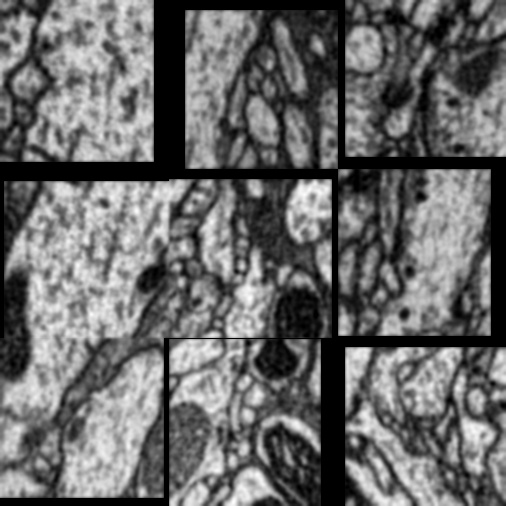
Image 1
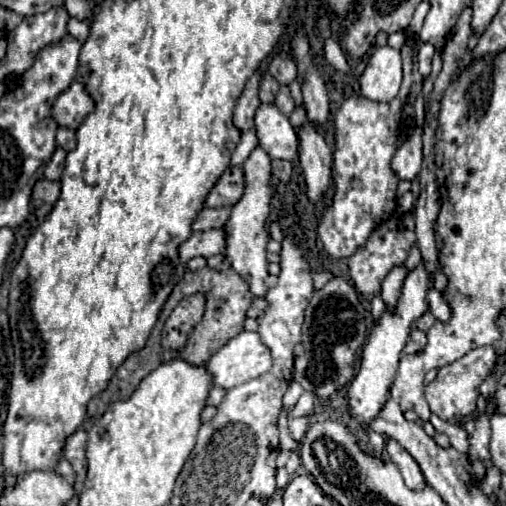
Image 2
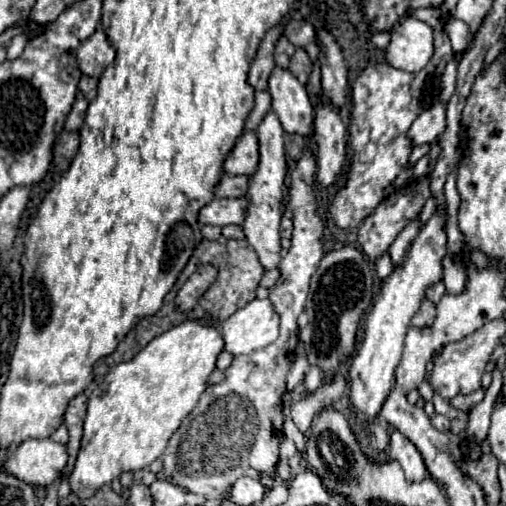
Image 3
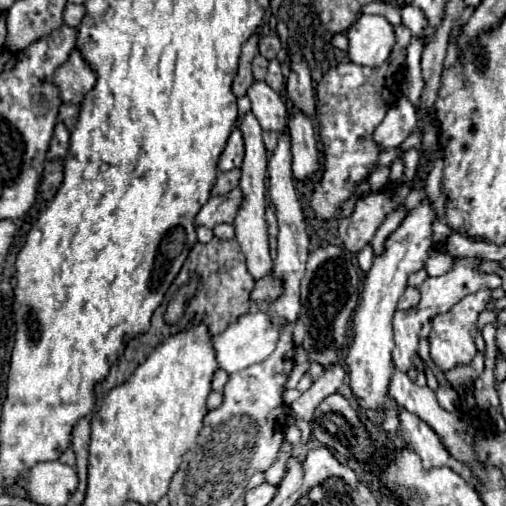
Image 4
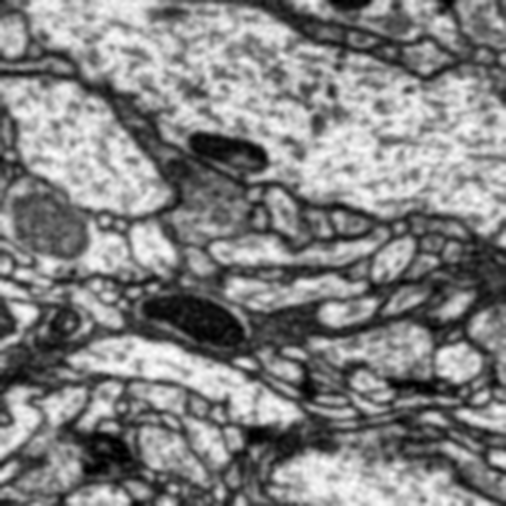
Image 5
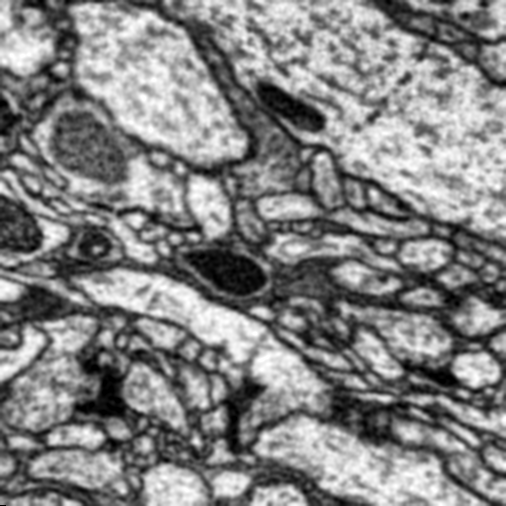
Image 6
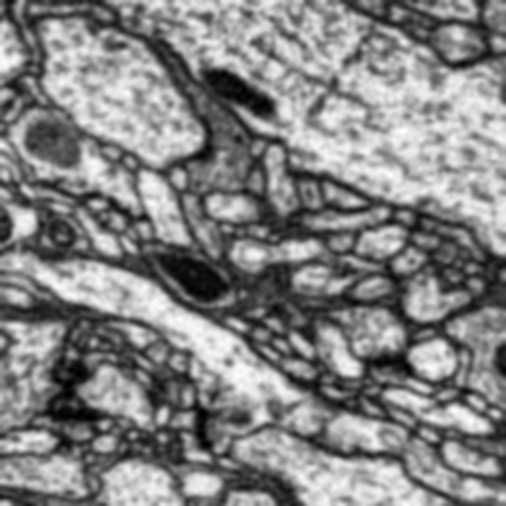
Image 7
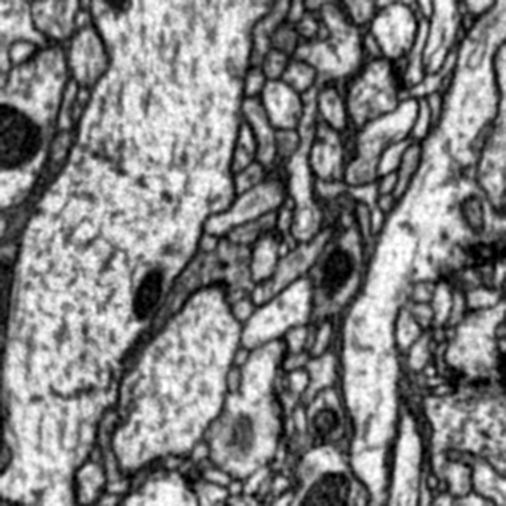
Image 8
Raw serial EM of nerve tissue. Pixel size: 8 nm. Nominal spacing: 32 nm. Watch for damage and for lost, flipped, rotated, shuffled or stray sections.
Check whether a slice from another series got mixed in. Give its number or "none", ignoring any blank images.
none

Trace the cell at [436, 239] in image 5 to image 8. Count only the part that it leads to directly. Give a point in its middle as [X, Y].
[274, 66]

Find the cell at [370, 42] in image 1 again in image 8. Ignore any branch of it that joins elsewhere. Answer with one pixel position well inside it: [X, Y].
[394, 26]

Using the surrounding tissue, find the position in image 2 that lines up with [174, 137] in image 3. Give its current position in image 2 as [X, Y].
[158, 179]

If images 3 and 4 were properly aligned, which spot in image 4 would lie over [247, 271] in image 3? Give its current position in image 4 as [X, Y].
[237, 277]

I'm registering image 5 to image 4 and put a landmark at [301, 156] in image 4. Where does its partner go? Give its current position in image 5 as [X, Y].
[345, 308]

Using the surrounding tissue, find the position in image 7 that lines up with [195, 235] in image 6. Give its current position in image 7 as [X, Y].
[150, 229]

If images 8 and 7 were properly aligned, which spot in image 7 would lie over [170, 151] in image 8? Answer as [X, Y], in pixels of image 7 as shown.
[360, 120]

